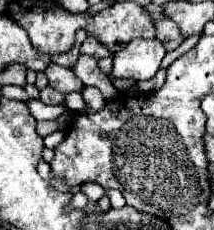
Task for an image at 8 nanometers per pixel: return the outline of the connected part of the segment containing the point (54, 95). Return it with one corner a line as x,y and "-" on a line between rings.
50,85
46,86
42,90
39,90
40,100
46,105
50,106
64,106
64,96
62,94
58,94
54,88

